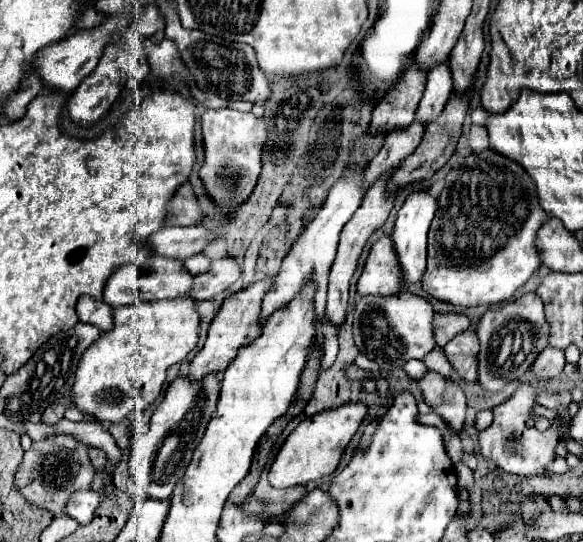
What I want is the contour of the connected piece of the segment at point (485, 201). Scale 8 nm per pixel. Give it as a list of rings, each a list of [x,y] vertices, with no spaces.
[[[485,149],[455,163],[445,177],[445,189],[439,195],[439,209],[429,229],[429,255],[427,271],[421,279],[423,291],[435,299],[475,307],[503,303],[539,269],[541,253],[535,247],[537,231],[549,219],[549,213],[539,205],[535,181],[513,159]]]

